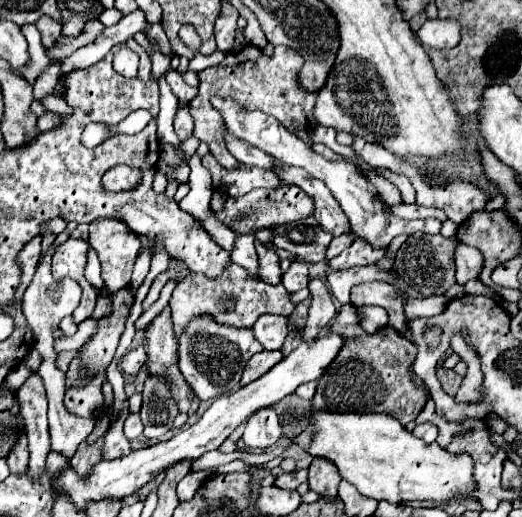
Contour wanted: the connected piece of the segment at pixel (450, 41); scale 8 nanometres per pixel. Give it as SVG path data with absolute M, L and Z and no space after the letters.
M435 18L435 20L425 20L425 24L419 28L417 36L421 38L423 46L427 48L455 48L461 40L461 24L453 18Z

